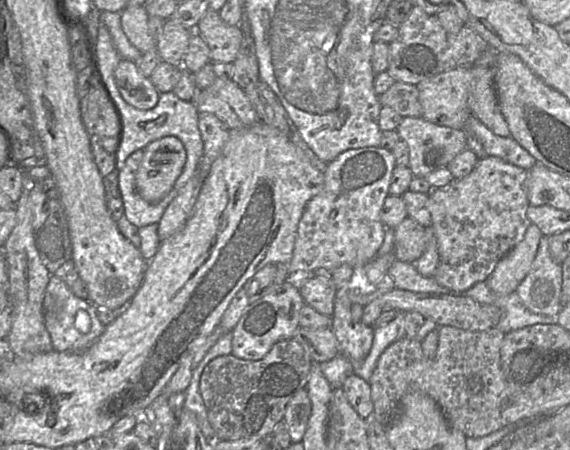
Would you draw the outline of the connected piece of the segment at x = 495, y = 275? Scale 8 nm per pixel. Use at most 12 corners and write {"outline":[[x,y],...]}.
{"outline":[[531,223],[523,239],[485,280],[493,293],[517,289],[542,236]]}

